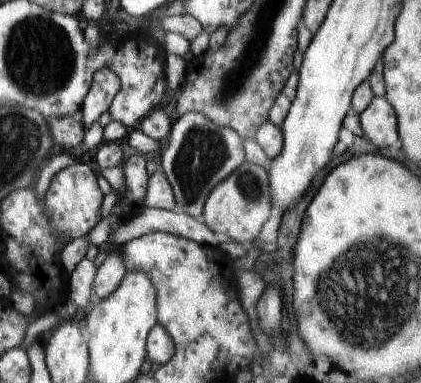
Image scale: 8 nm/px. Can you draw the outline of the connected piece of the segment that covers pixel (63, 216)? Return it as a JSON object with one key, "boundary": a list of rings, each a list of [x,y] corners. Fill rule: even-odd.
{"boundary":[[[77,160],[73,165],[63,169],[53,177],[44,195],[46,210],[52,221],[52,232],[63,241],[87,235],[92,225],[104,216],[102,199],[103,194],[96,175],[87,164]]]}

